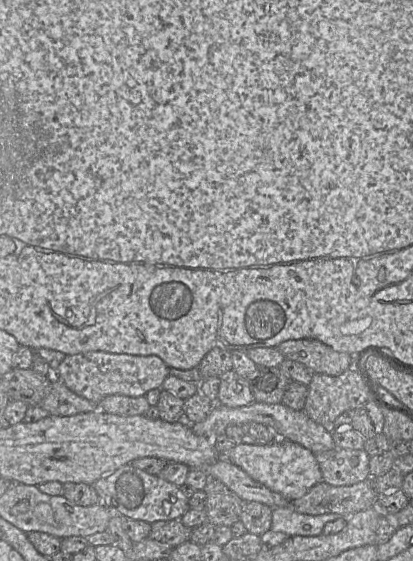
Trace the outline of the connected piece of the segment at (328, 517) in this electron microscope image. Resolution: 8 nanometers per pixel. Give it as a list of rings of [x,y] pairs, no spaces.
[[[291,505],[272,509],[271,530],[282,532],[289,537],[318,536],[326,523],[345,517],[335,513],[306,515],[296,512]]]

